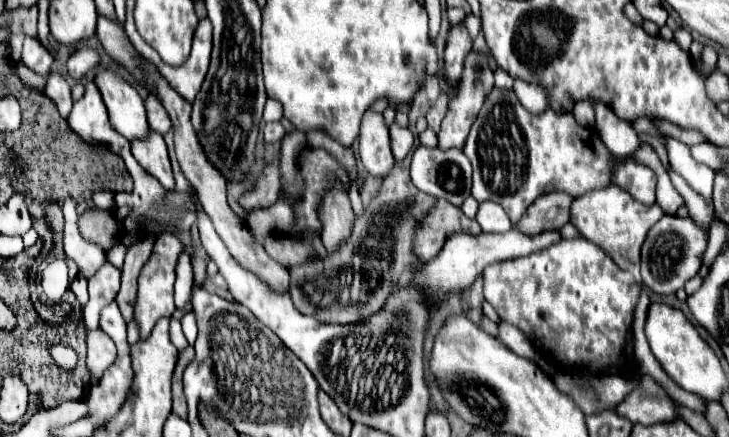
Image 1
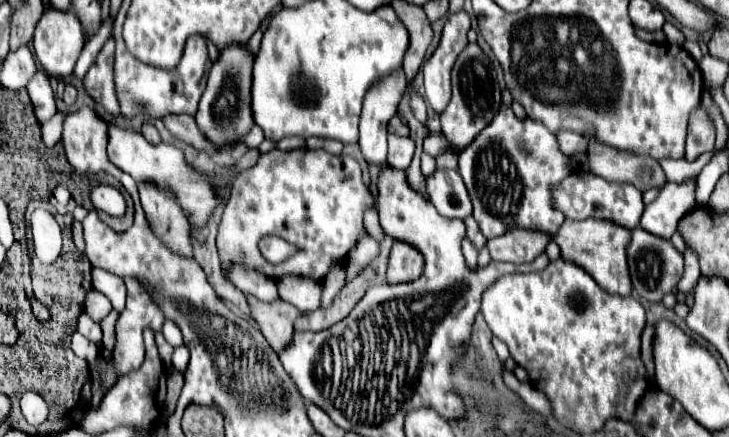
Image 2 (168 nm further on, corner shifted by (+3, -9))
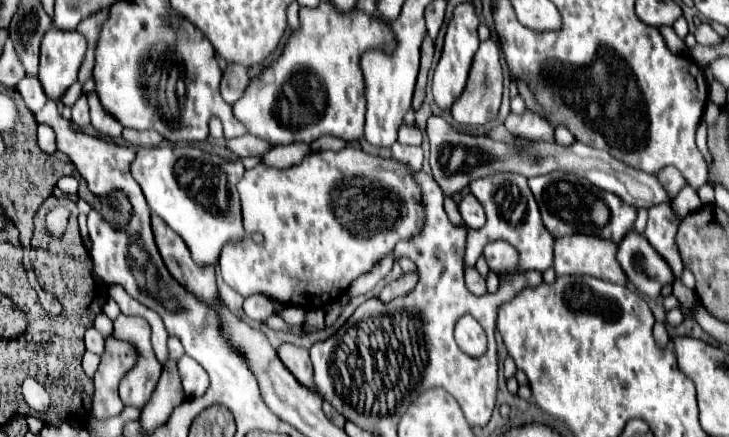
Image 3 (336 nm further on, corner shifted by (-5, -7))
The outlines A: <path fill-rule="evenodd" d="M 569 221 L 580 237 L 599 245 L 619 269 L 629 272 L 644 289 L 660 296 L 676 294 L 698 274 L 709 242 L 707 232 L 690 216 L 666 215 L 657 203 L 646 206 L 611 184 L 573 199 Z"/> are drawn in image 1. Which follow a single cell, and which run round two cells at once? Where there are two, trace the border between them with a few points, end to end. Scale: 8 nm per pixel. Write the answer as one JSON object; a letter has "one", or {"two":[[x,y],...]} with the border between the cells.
{"A":{"two":[[664,215],[647,231],[641,245],[641,283]]}}

